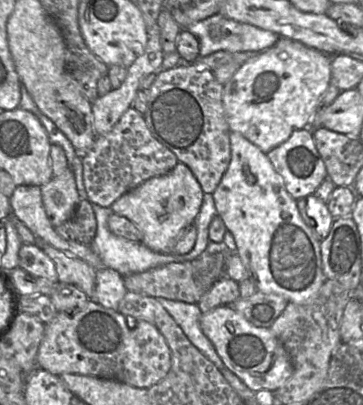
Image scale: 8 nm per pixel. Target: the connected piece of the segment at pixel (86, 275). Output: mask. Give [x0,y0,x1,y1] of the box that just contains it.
[36,240,96,299]

